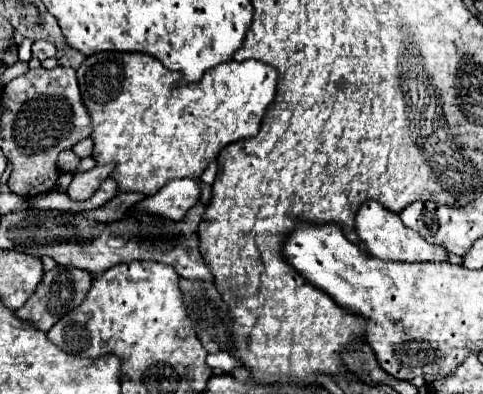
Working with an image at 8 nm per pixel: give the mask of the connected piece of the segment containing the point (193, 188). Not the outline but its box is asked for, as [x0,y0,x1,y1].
[137,178,201,218]

